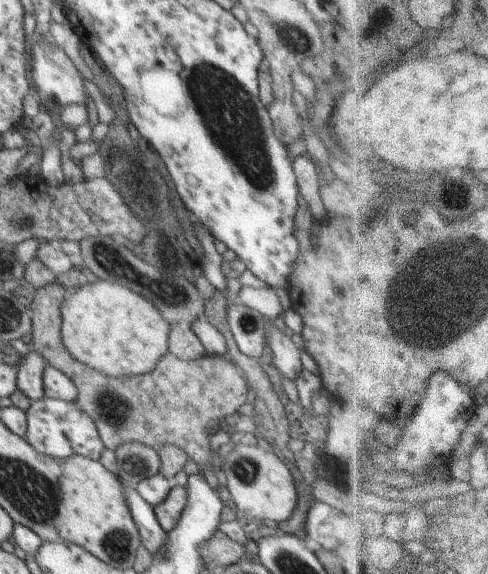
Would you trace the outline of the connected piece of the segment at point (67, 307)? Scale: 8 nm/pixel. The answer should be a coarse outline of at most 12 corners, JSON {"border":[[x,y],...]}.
{"border":[[119,283],[62,302],[67,352],[104,377],[149,373],[171,325]]}

